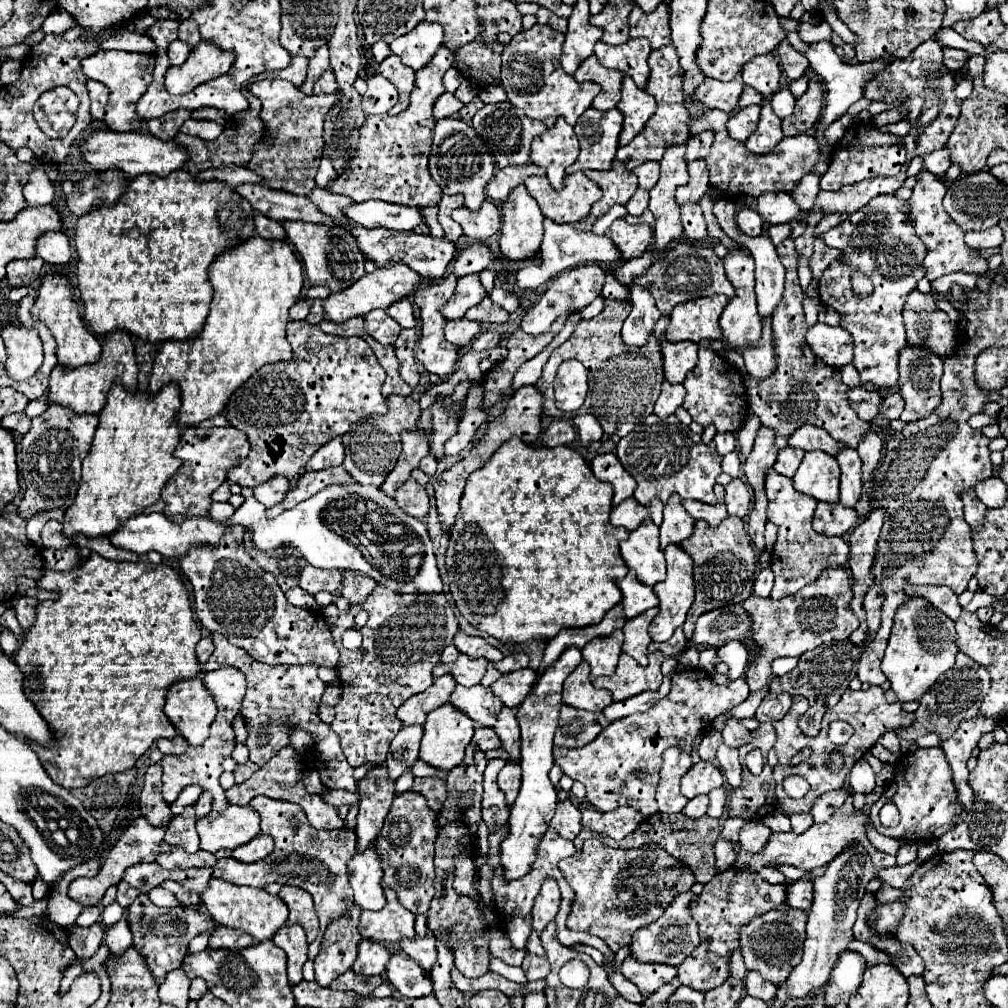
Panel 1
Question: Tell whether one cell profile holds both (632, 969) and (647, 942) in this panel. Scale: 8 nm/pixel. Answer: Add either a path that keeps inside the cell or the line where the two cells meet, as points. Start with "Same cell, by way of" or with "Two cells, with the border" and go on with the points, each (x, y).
Two cells, with the border (632, 955), (637, 960), (639, 960), (639, 962), (657, 963), (677, 967)

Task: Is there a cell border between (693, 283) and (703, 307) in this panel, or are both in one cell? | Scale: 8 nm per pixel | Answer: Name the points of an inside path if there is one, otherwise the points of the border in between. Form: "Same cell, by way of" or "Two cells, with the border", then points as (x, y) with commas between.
Two cells, with the border (670, 314), (677, 304), (697, 298), (725, 294), (730, 299)

